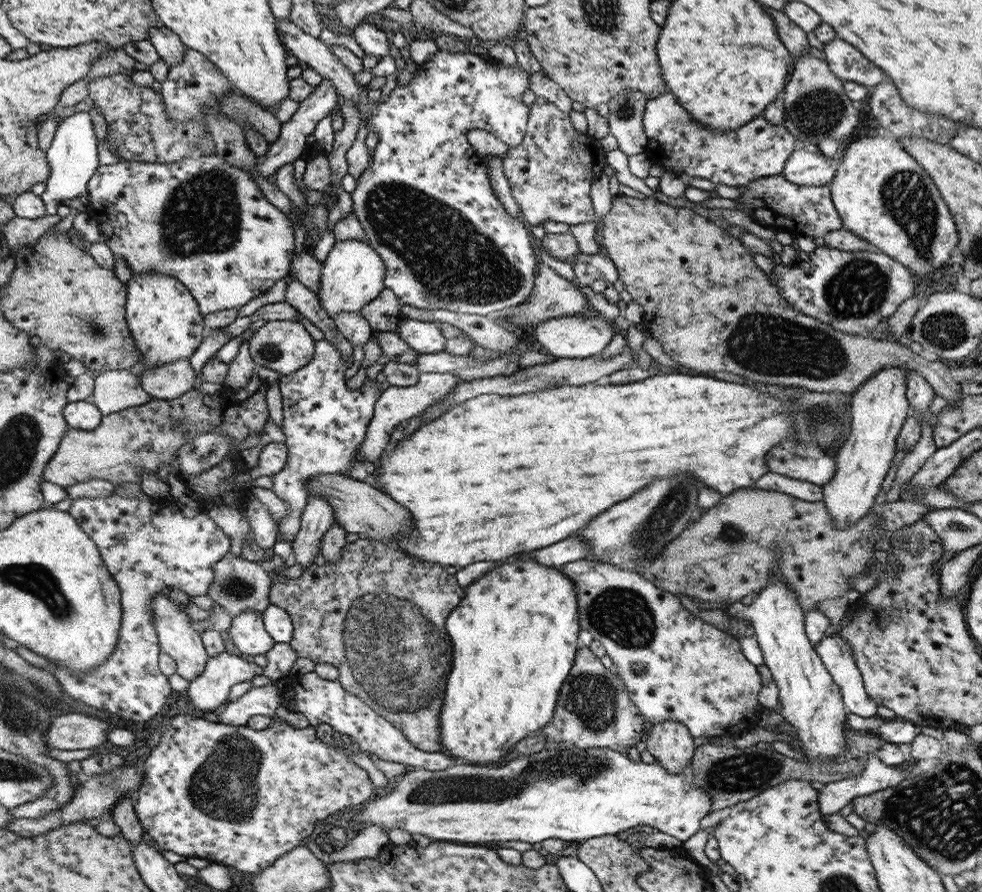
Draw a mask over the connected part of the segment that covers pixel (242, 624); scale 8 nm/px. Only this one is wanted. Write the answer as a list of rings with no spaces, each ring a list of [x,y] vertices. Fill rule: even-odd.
[[[253,610],[234,616],[228,634],[240,652],[252,657],[268,653],[277,643],[265,629],[263,613]]]

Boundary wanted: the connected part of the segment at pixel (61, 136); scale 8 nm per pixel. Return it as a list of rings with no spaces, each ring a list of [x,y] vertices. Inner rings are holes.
[[[74,112],[72,116],[64,118],[57,127],[54,127],[55,133],[51,145],[45,152],[48,154],[52,174],[46,182],[45,192],[41,195],[46,204],[48,216],[57,214],[60,205],[78,208],[88,204],[89,198],[84,198],[84,194],[88,194],[86,184],[93,178],[92,174],[96,174],[96,168],[98,168],[98,138],[92,128],[94,124],[88,112]],[[72,204],[78,204],[78,206],[72,206]]]

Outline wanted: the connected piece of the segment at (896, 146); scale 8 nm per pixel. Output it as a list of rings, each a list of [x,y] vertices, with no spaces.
[[[868,136],[856,139],[845,150],[844,157],[829,184],[831,199],[837,208],[843,228],[863,238],[876,251],[887,254],[896,262],[908,266],[916,276],[930,276],[948,265],[952,250],[957,248],[959,234],[937,186],[926,170],[904,150],[894,137]]]

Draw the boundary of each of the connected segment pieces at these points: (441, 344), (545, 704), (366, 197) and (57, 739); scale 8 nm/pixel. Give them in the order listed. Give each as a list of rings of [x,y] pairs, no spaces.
[[[404,318],[397,327],[397,333],[408,343],[408,346],[422,354],[446,350],[448,340],[434,323]]]
[[[510,558],[505,560],[498,567],[484,573],[480,579],[476,580],[470,587],[466,588],[468,593],[459,606],[446,619],[446,632],[449,632],[452,643],[453,658],[452,670],[447,678],[448,702],[444,703],[444,726],[439,726],[440,734],[444,734],[443,752],[452,758],[459,758],[467,765],[495,765],[500,762],[500,758],[506,756],[515,748],[521,740],[530,737],[532,734],[543,729],[554,716],[556,700],[561,693],[564,681],[571,673],[572,666],[575,664],[576,650],[578,650],[578,630],[579,605],[576,599],[576,587],[572,579],[563,573],[559,568],[546,567],[536,563],[534,559]]]
[[[281,18],[277,20],[277,30],[280,30],[282,42],[284,46],[292,52],[299,61],[305,62],[309,68],[316,70],[323,79],[326,79],[336,87],[336,91],[344,98],[344,101],[354,101],[362,120],[368,121],[367,128],[370,132],[378,134],[378,143],[371,153],[370,166],[362,172],[360,179],[357,181],[356,190],[351,192],[351,199],[353,200],[353,213],[357,219],[363,224],[365,235],[367,236],[366,242],[378,251],[380,258],[384,261],[387,272],[384,275],[384,284],[386,288],[393,290],[393,293],[403,302],[418,308],[423,309],[444,309],[451,310],[452,312],[459,312],[462,314],[478,314],[484,317],[490,317],[490,312],[498,312],[516,304],[522,304],[530,292],[533,292],[534,274],[536,274],[536,254],[532,250],[532,242],[528,236],[528,230],[524,228],[522,219],[512,218],[511,214],[502,206],[502,203],[496,198],[494,190],[490,184],[488,176],[487,164],[484,156],[477,154],[473,146],[468,143],[468,133],[474,128],[486,130],[497,136],[501,141],[503,140],[509,148],[514,148],[523,142],[524,134],[527,134],[526,122],[528,121],[528,110],[531,110],[522,102],[522,94],[530,88],[528,84],[529,78],[532,75],[530,71],[520,69],[518,64],[513,67],[504,68],[500,70],[492,58],[490,58],[490,68],[488,62],[484,57],[476,55],[467,51],[453,53],[452,51],[438,50],[434,54],[432,60],[423,63],[421,67],[414,72],[414,78],[410,84],[406,86],[396,86],[391,94],[384,100],[384,102],[372,102],[368,98],[368,93],[356,82],[356,77],[342,62],[337,58],[334,52],[330,51],[325,43],[316,39],[314,35],[310,35],[307,31],[302,30],[296,26],[289,18]]]
[[[66,713],[53,720],[47,733],[47,745],[58,750],[96,749],[108,741],[112,725],[83,713]]]

